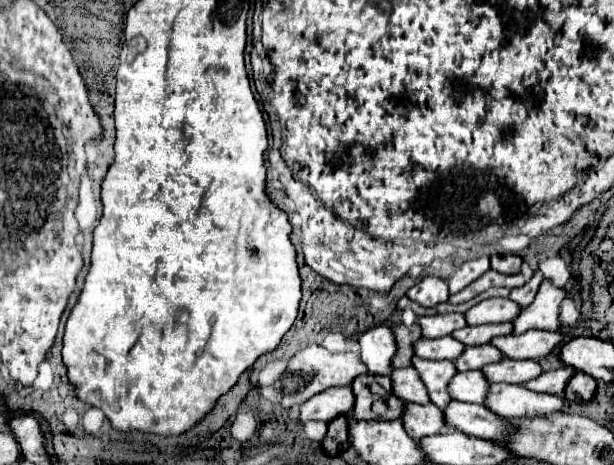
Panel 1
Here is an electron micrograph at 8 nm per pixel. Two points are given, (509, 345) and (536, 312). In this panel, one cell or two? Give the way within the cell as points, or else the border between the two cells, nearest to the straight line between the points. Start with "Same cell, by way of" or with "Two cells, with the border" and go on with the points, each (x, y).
Two cells, with the border (513, 333), (515, 335), (520, 335), (524, 332), (533, 329), (558, 331)

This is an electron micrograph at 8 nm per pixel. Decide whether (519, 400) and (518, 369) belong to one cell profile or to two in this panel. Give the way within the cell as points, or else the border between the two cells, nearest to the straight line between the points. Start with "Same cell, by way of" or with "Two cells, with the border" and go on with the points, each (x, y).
Two cells, with the border (491, 385), (497, 383), (523, 385)

